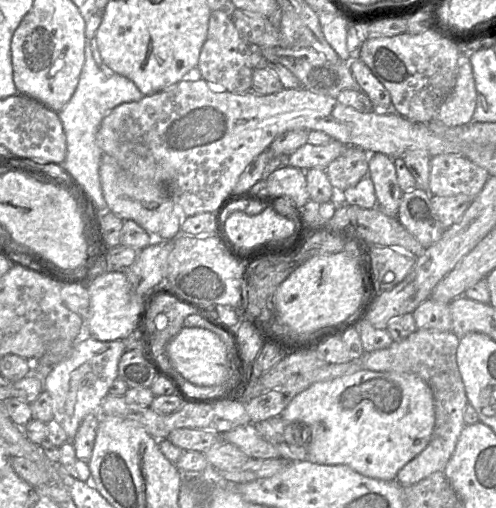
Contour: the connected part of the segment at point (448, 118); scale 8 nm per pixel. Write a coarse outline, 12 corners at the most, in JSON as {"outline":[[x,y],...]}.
{"outline":[[461,53],[453,92],[435,120],[470,123],[477,104],[470,57]]}

